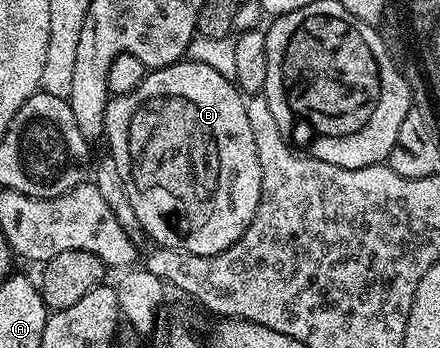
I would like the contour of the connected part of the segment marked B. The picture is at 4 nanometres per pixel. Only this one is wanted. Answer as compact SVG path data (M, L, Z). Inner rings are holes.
M190 59L176 61L162 69L146 72L145 78L132 91L124 95L110 96L105 105L104 140L109 140L108 156L115 159L115 167L119 167L119 176L123 179L123 187L127 187L127 199L131 199L131 208L135 210L135 219L139 219L144 236L149 236L153 243L167 249L182 249L184 253L210 257L216 253L227 251L247 231L261 198L261 168L259 155L255 155L255 135L251 135L251 123L245 110L246 98L232 80L224 78L207 63Z

